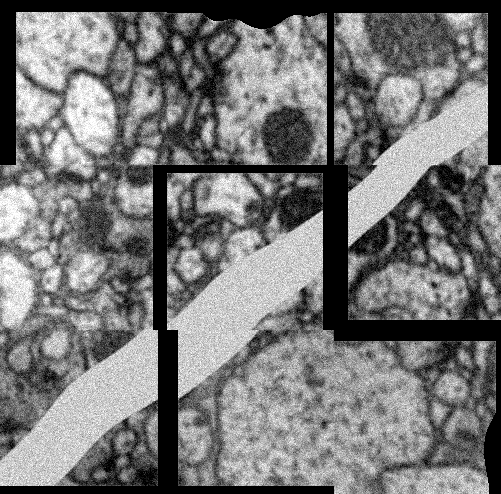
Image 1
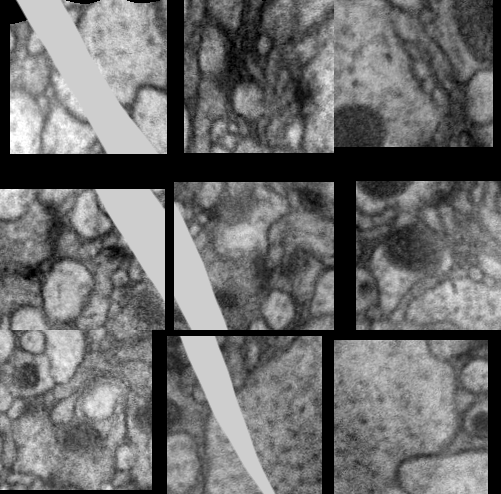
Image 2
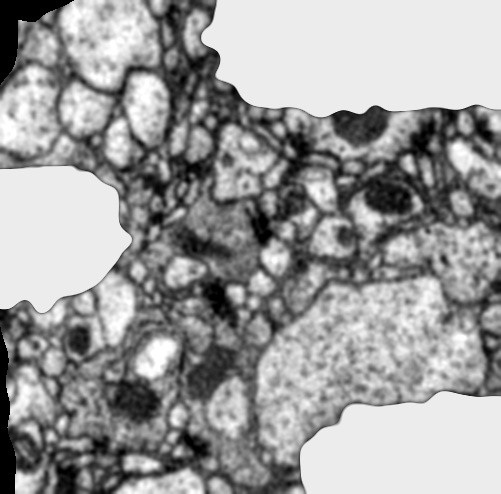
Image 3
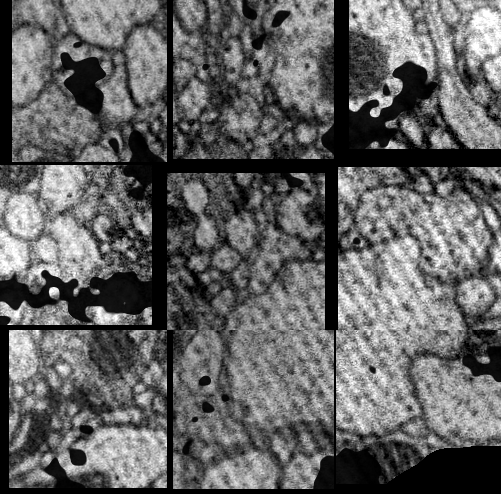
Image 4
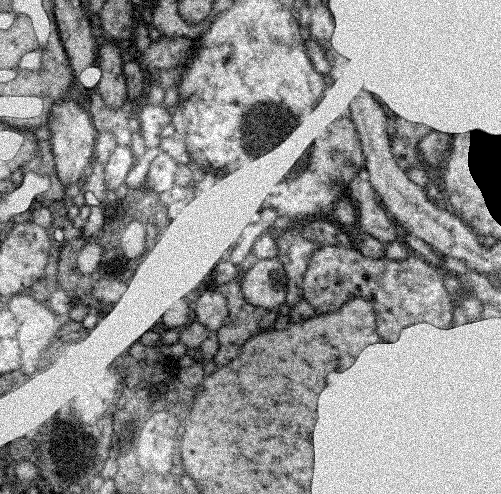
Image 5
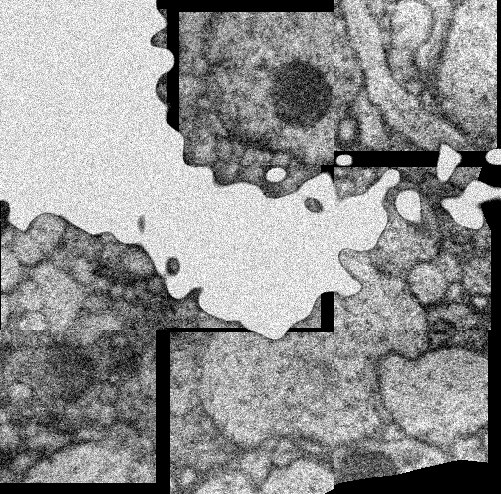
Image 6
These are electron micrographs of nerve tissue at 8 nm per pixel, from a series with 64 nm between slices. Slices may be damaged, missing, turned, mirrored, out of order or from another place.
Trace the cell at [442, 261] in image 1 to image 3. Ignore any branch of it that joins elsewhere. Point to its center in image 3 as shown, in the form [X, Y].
[459, 198]

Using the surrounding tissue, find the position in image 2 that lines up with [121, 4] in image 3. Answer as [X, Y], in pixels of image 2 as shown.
[133, 24]

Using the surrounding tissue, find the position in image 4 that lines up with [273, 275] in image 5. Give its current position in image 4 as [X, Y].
[309, 209]

